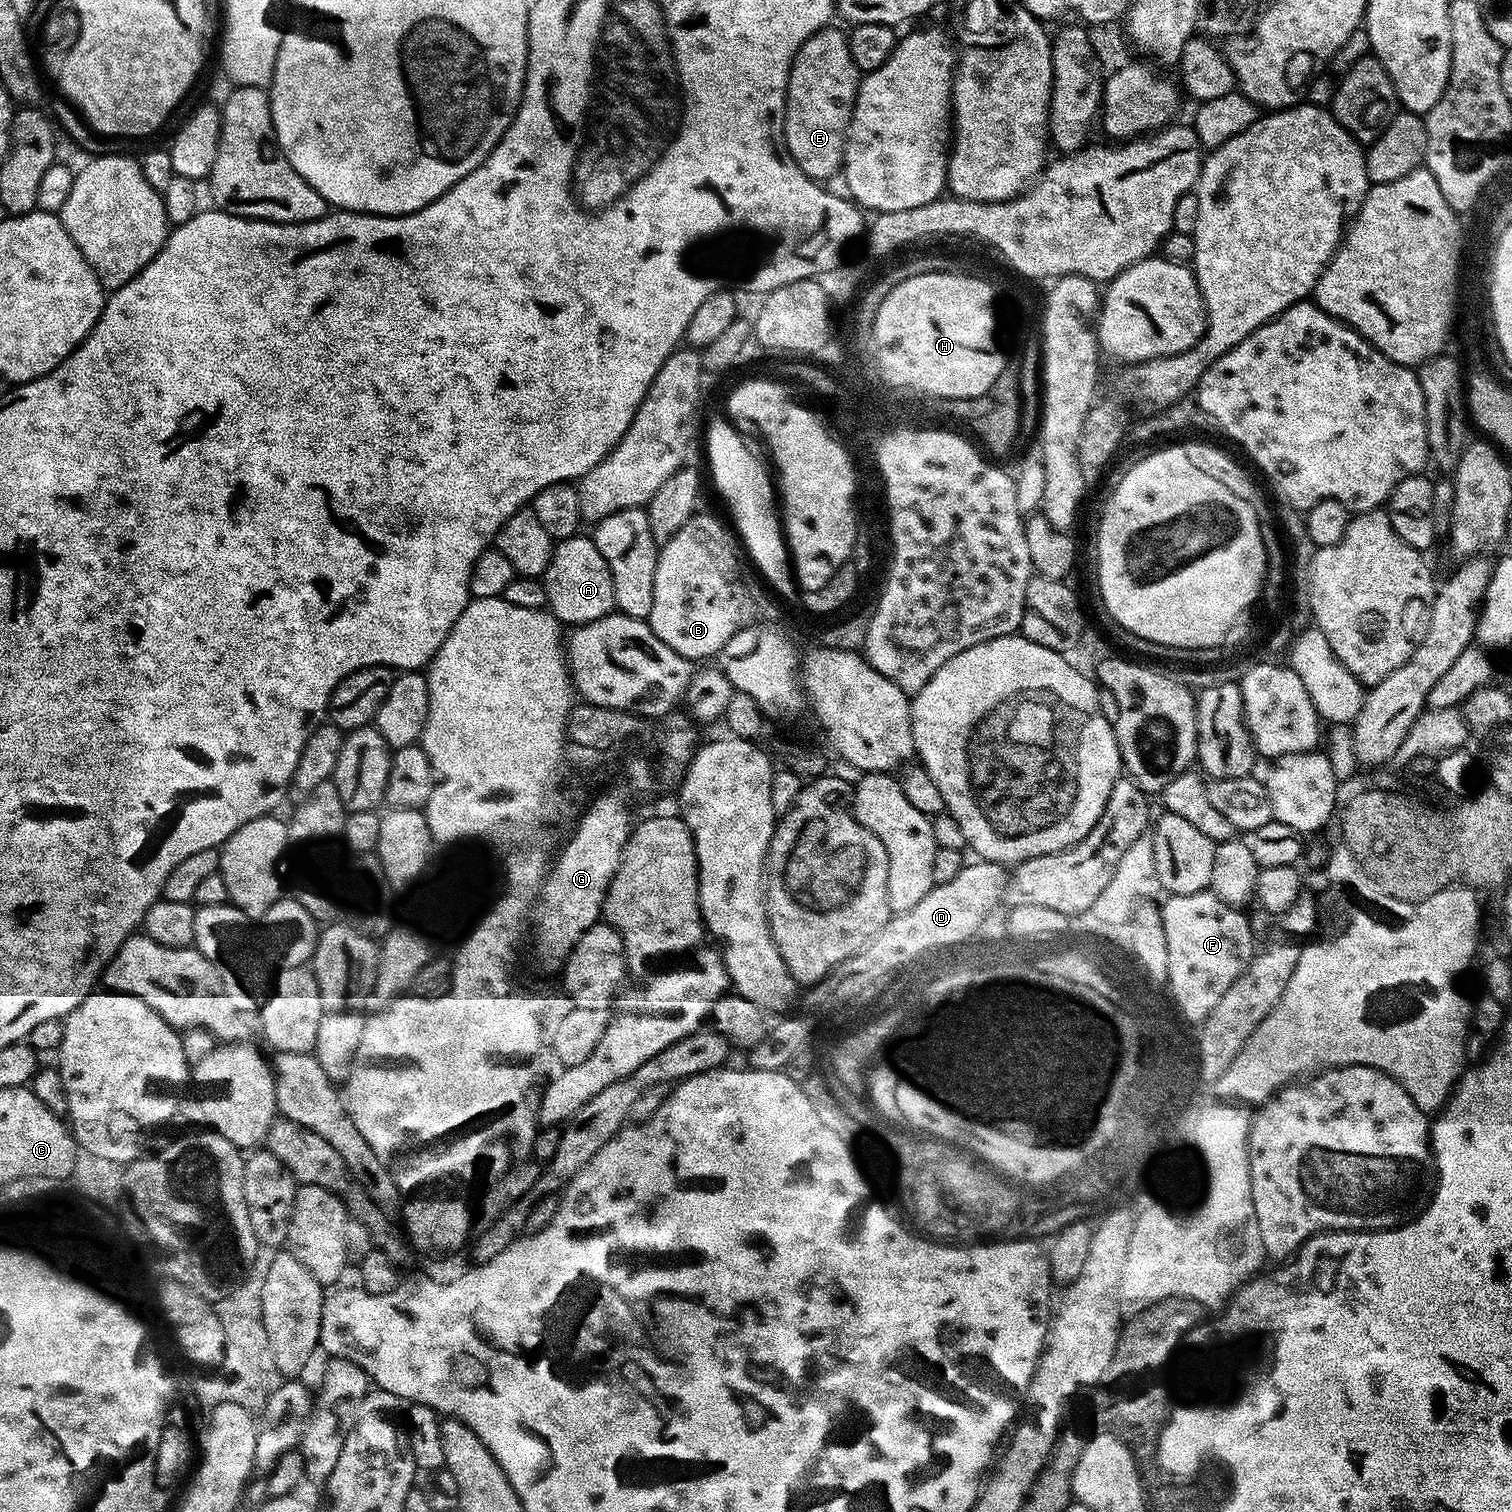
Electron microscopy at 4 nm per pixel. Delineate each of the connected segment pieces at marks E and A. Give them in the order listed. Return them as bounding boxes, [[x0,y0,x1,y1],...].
[[784,26,862,182],[542,534,616,626]]

